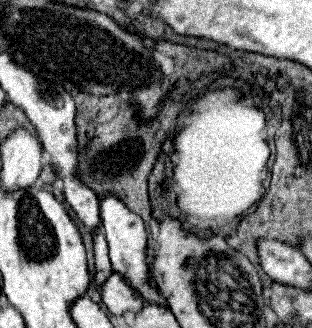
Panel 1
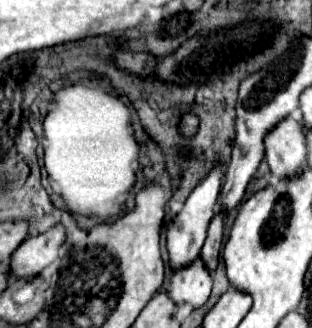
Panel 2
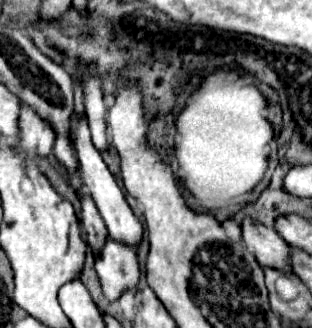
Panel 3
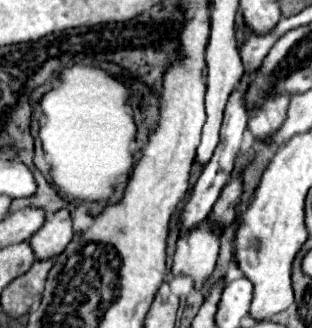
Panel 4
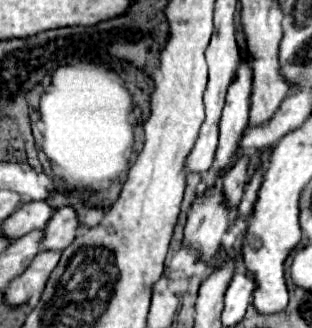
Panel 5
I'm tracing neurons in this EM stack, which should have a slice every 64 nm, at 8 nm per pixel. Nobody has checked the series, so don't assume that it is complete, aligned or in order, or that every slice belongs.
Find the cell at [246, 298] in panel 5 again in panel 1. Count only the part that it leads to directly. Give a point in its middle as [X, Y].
[93, 323]

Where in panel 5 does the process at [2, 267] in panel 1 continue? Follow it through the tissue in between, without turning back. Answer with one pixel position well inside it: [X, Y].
[274, 231]

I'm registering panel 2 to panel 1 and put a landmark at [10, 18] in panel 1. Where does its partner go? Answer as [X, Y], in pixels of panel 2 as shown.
[301, 18]

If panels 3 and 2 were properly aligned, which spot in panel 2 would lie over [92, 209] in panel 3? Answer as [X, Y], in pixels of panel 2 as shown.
[219, 209]

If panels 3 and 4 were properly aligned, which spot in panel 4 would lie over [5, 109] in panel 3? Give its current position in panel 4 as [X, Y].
[306, 109]

